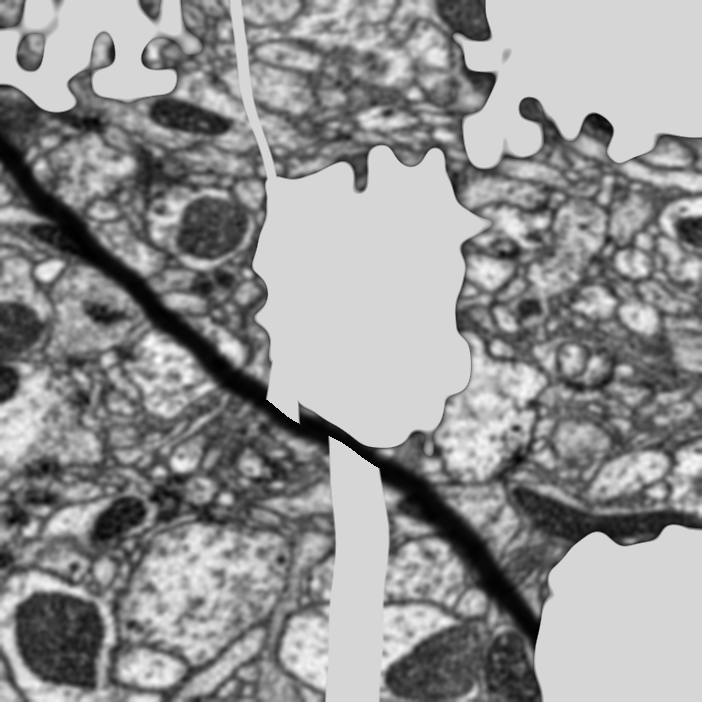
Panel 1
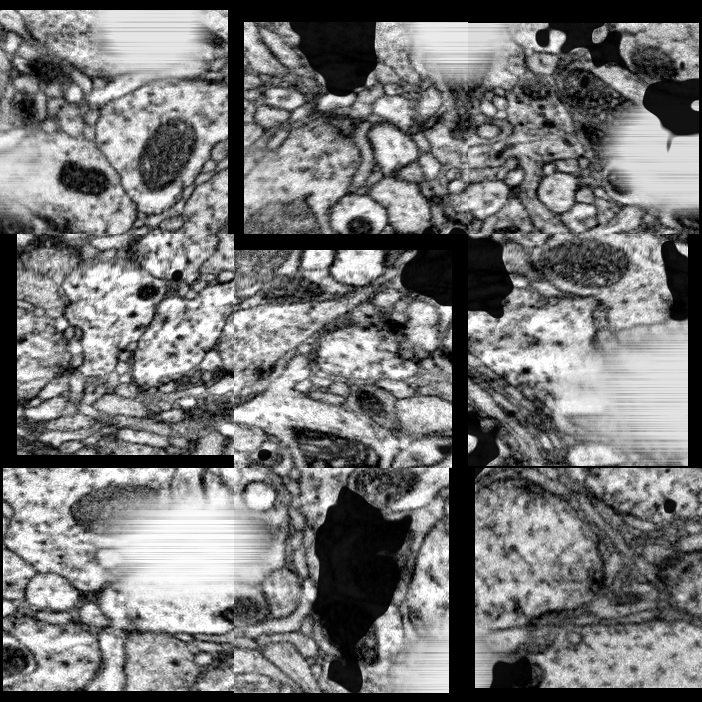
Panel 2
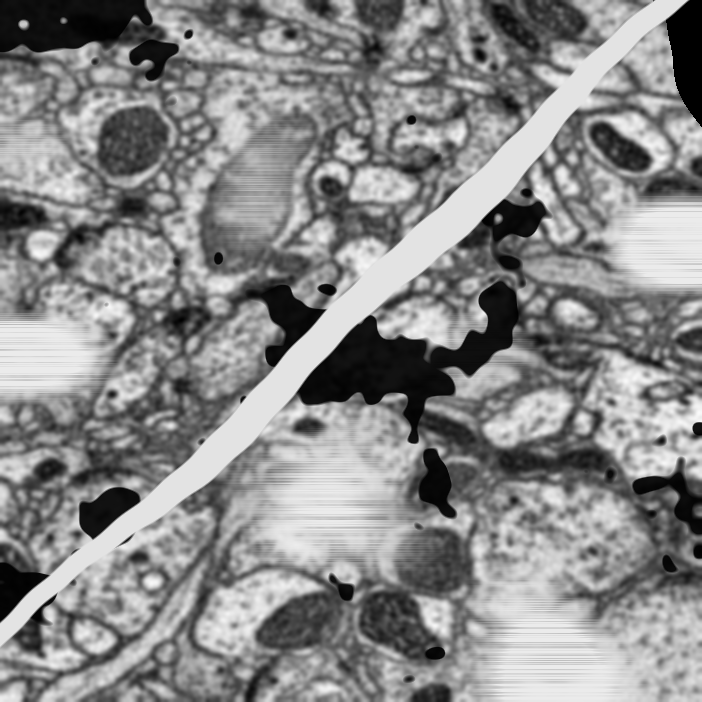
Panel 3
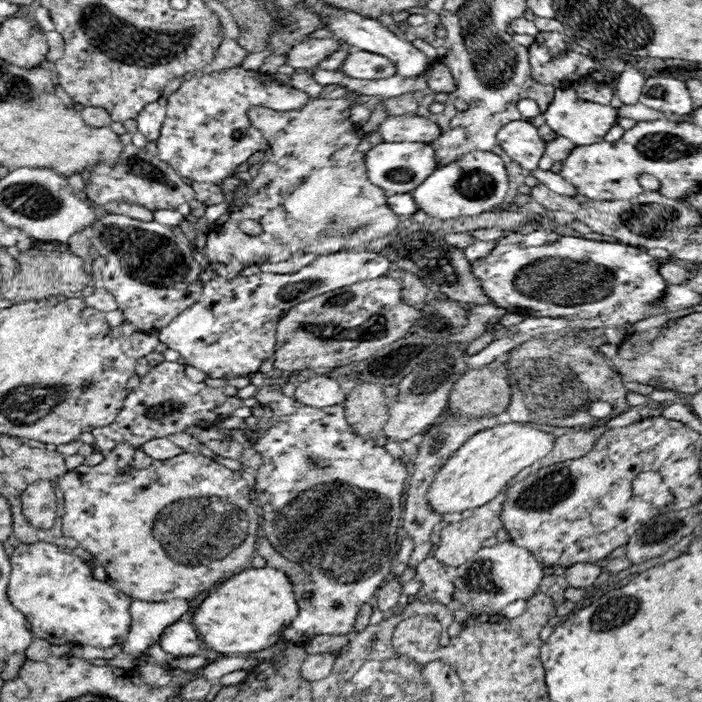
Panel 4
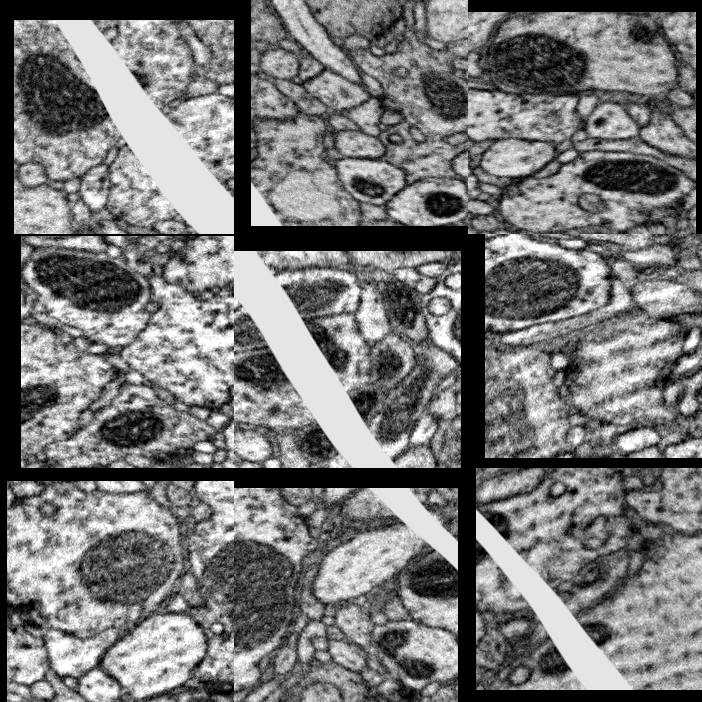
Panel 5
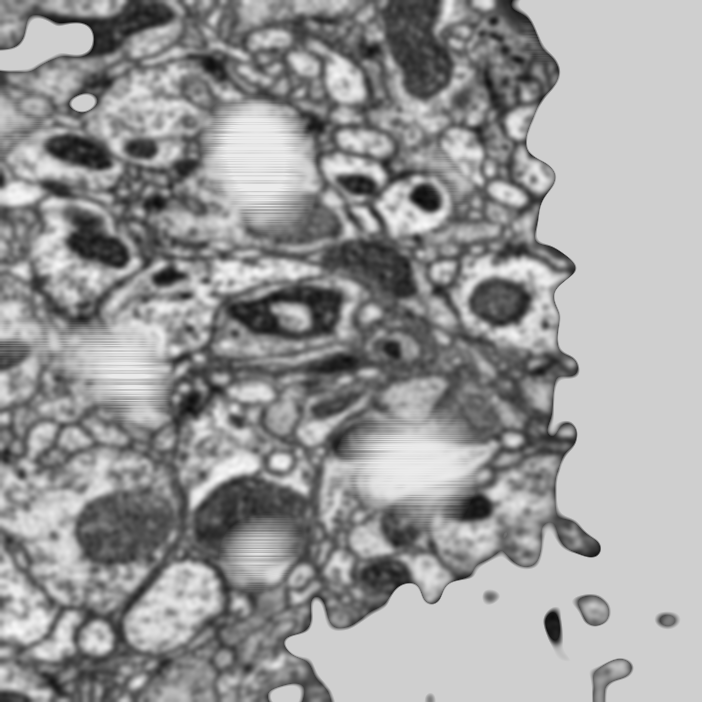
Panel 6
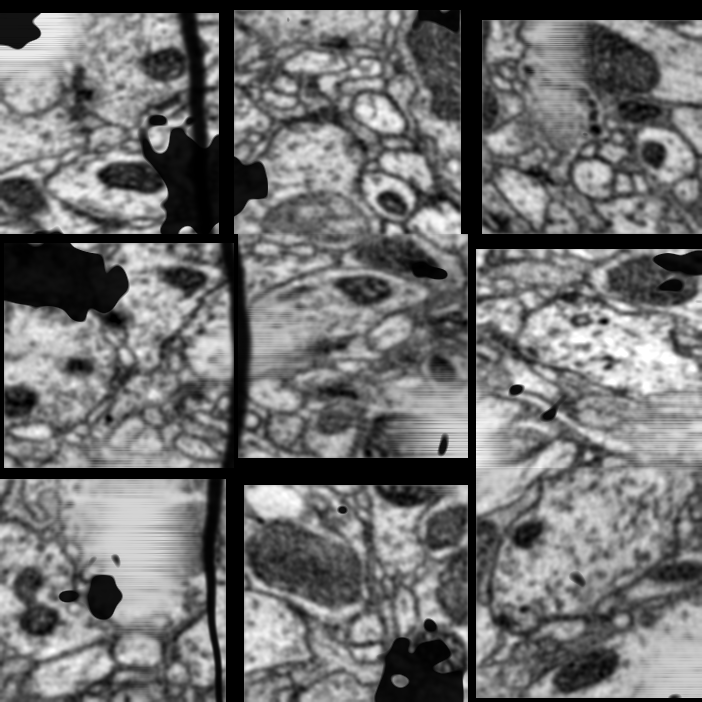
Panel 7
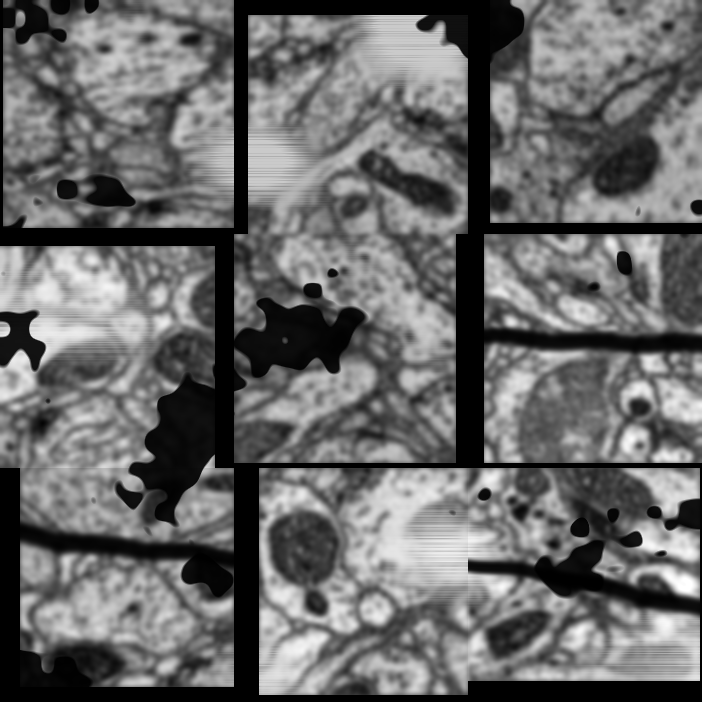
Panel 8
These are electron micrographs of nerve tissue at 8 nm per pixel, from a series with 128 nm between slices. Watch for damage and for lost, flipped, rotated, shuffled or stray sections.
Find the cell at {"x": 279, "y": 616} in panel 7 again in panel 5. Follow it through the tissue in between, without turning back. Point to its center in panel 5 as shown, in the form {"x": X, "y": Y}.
{"x": 162, "y": 653}

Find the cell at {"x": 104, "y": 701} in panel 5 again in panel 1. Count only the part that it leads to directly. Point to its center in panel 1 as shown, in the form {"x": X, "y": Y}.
{"x": 134, "y": 666}

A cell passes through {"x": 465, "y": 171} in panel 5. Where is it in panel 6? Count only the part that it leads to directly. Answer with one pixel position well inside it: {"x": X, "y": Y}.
{"x": 465, "y": 148}

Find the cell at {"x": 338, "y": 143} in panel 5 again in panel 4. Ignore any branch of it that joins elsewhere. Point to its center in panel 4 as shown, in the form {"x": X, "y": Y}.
{"x": 407, "y": 128}

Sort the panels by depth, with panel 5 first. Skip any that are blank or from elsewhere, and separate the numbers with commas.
5, 4, 6, 7, 2, 8, 3, 1

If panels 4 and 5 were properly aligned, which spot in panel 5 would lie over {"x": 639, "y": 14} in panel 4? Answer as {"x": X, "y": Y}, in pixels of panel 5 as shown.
{"x": 585, "y": 53}

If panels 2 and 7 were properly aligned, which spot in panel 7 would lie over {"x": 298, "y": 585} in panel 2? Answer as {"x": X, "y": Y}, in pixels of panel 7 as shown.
{"x": 387, "y": 612}

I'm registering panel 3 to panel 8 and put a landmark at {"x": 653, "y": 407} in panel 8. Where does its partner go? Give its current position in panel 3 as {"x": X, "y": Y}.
{"x": 344, "y": 187}

